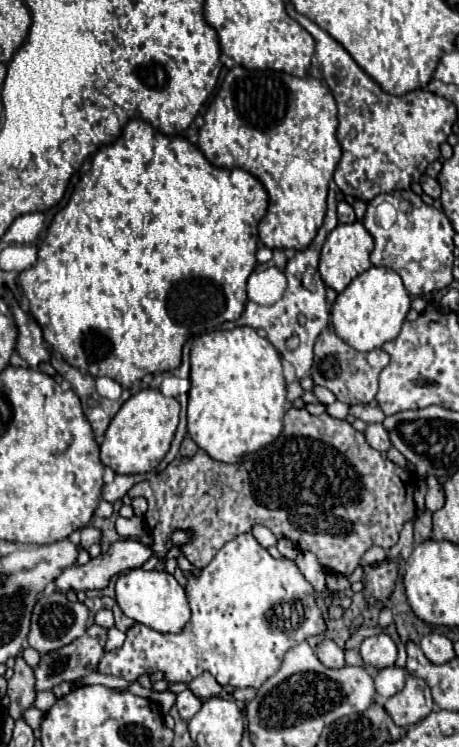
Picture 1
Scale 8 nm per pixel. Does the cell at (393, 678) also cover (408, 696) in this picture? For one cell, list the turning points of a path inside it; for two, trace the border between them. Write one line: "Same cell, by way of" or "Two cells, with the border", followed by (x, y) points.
Two cells, with the border (382, 700), (388, 699), (390, 698), (390, 696), (394, 696), (396, 692), (400, 692), (400, 690), (404, 688), (406, 675)

